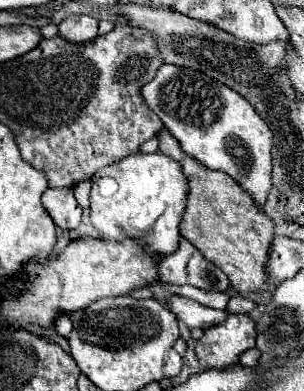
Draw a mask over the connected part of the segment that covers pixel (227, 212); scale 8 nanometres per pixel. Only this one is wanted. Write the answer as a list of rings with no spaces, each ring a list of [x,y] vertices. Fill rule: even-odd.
[[[162,129],[158,135],[160,135],[160,151],[180,161],[184,175],[188,177],[188,183],[190,183],[188,205],[186,205],[184,219],[180,223],[182,237],[192,241],[214,265],[218,265],[228,275],[236,291],[268,293],[270,279],[266,277],[266,261],[270,261],[274,221],[226,173],[206,169],[202,163],[188,157],[180,149],[178,141],[166,129]]]

